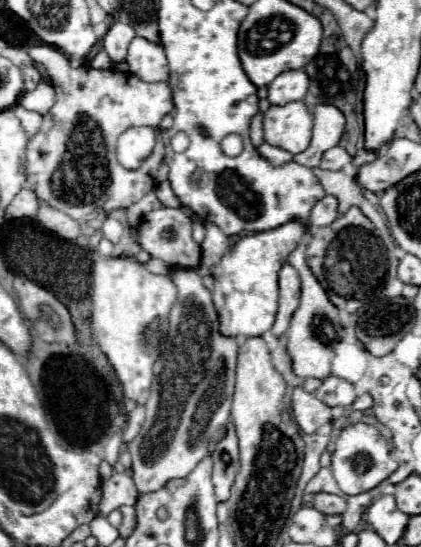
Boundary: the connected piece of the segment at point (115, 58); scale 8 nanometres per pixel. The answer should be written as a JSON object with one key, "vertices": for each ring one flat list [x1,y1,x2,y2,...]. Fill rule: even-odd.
{"vertices":[[114,21,102,41,104,51,108,53,108,57,112,59,112,63,122,63,126,61,126,51,130,41,136,37,136,31,122,21]]}

